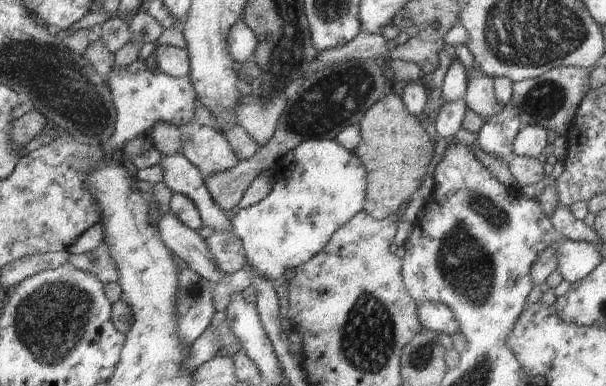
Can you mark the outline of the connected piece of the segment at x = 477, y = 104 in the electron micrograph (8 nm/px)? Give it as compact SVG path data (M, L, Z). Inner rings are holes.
M478 71L476 76L468 82L469 89L463 98L468 108L475 110L479 116L486 120L497 116L504 108L504 104L501 104L495 96L493 79L493 77Z

